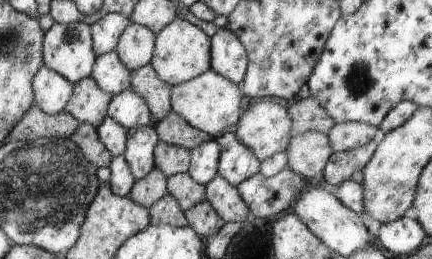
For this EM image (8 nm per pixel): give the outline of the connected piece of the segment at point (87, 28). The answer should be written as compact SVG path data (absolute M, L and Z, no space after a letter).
M56 23L46 33L43 59L71 84L90 77L97 64L92 26L86 23Z

